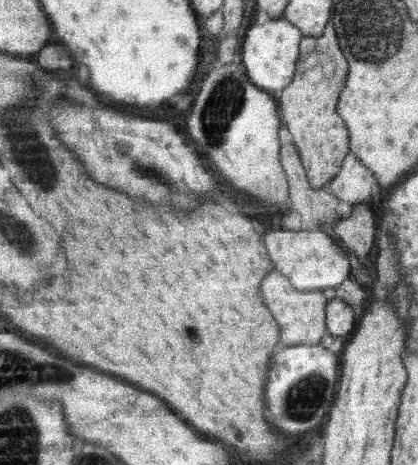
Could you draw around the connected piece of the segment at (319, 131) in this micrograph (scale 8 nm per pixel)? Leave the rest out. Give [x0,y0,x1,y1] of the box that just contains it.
[280,21,351,189]

